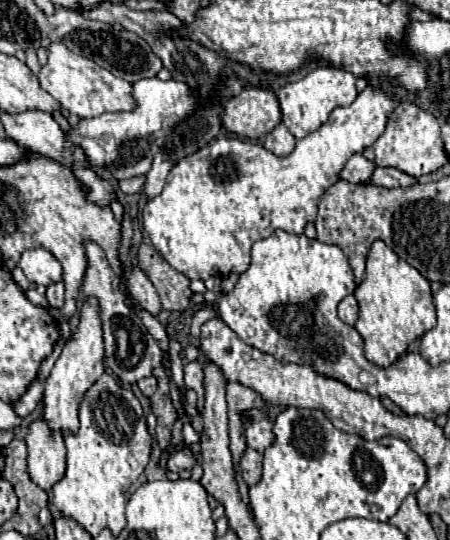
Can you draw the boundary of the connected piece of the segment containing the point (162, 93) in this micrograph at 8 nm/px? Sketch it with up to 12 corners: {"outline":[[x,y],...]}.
{"outline":[[140,79],[138,107],[70,125],[66,139],[106,181],[146,175],[196,99],[186,83]]}

